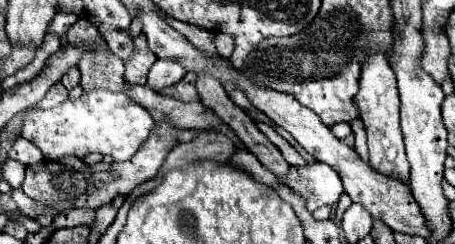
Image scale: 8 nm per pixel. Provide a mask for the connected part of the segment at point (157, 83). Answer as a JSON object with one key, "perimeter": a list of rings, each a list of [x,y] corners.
{"perimeter":[[[157,59],[155,65],[149,71],[149,79],[147,79],[147,87],[151,87],[153,91],[161,91],[169,85],[175,85],[177,81],[181,81],[181,77],[185,75],[185,69],[175,63],[175,61],[167,61],[167,59]]]}

